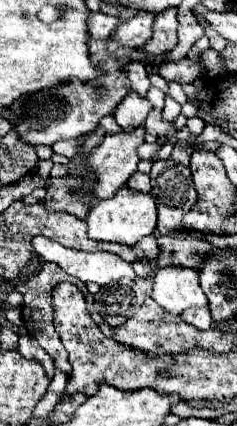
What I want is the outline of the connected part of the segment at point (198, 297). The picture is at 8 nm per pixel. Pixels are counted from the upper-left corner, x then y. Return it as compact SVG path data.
M185 267L159 269L151 297L171 315L181 315L189 307L207 307L207 297L199 285L199 273Z

